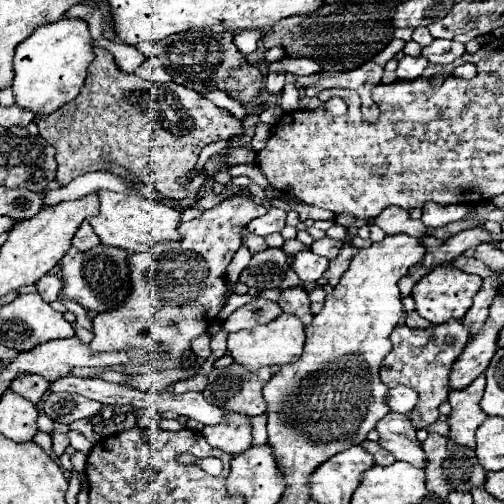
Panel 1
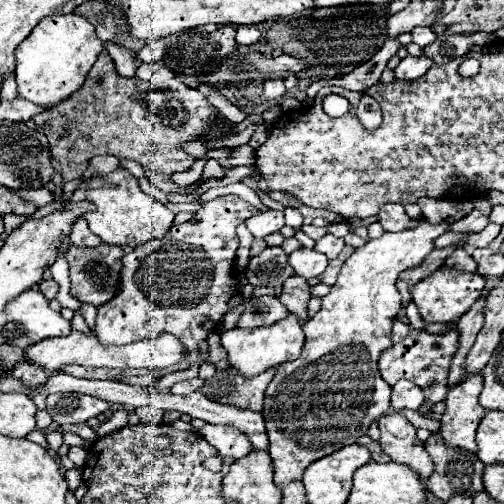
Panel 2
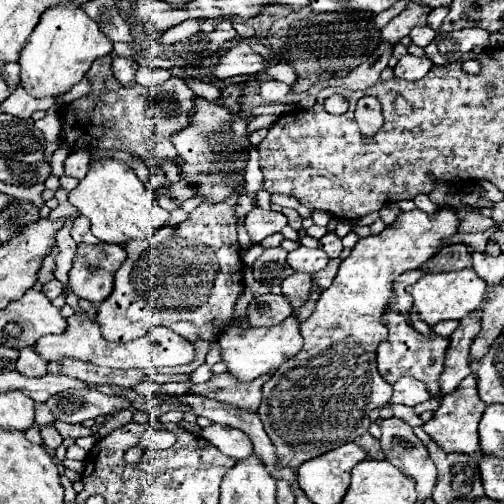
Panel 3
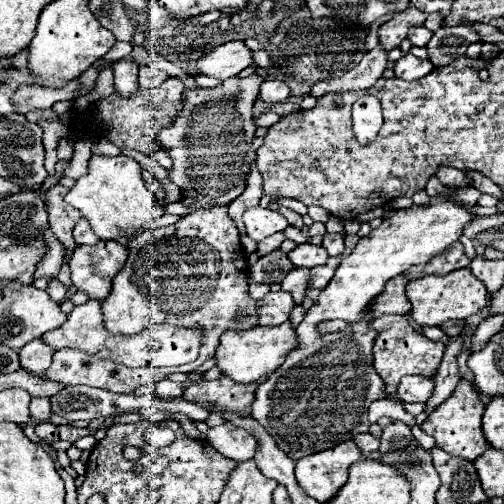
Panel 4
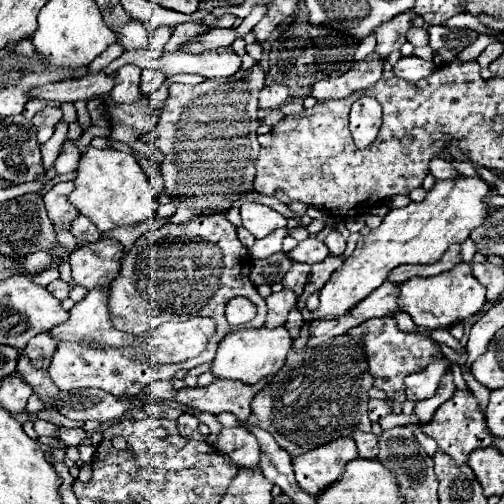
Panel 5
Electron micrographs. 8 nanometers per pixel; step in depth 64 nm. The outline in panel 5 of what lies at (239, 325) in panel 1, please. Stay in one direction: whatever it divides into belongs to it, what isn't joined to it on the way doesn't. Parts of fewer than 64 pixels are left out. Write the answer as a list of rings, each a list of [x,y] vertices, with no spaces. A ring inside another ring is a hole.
[[[286,288],[280,290],[280,292],[272,292],[272,294],[266,298],[266,304],[268,304],[266,326],[268,326],[268,328],[282,326],[282,324],[286,322],[288,312],[296,306],[296,300],[298,300],[298,296],[296,296],[294,292],[288,292]]]

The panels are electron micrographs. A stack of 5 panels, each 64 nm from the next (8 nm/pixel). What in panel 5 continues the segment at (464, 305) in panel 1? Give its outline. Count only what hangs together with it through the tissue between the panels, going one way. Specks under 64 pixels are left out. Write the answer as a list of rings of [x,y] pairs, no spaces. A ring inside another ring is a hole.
[[[460,262],[452,270],[442,272],[438,276],[428,276],[420,278],[414,276],[406,282],[398,284],[400,294],[398,294],[398,306],[412,316],[414,324],[426,330],[438,330],[438,328],[448,328],[456,322],[462,322],[474,314],[478,314],[486,302],[484,298],[484,286],[472,276],[472,264]]]

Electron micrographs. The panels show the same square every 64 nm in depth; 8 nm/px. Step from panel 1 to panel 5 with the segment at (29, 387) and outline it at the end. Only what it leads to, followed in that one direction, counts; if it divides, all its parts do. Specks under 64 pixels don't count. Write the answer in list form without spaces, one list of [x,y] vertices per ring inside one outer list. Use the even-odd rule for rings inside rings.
[[[44,332],[28,342],[28,346],[24,348],[24,354],[30,358],[30,362],[36,368],[46,368],[52,360],[52,354],[56,352],[56,346],[58,346],[58,340]]]

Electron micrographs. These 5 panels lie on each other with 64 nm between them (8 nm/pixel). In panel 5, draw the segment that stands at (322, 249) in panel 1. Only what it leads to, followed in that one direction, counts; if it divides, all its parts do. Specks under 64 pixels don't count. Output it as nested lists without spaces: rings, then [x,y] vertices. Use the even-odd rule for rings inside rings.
[[[332,230],[332,232],[324,238],[324,244],[328,246],[330,254],[334,254],[334,256],[340,256],[340,254],[344,252],[344,248],[346,248],[346,240],[342,238],[342,234],[340,234],[338,230]]]

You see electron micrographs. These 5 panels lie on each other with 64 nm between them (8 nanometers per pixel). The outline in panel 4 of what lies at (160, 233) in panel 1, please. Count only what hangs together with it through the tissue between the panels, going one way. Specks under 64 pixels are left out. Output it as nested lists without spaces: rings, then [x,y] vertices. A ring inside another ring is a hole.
[[[92,154],[88,162],[88,174],[78,178],[74,188],[66,194],[66,202],[80,210],[90,222],[92,230],[100,240],[122,240],[122,234],[138,232],[142,226],[164,214],[156,196],[148,190],[142,168],[134,158],[120,156],[98,156]]]

